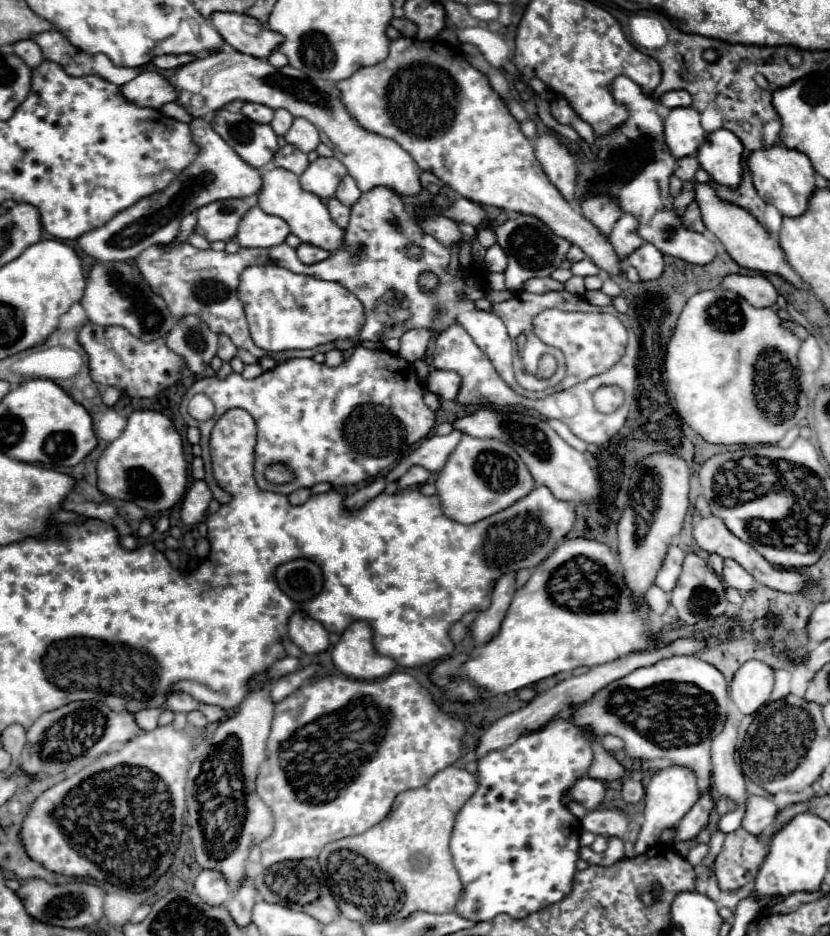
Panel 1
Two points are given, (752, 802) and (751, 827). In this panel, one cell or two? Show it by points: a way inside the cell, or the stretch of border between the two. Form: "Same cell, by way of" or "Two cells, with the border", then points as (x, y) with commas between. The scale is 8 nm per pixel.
Same cell, by way of (752, 815)

